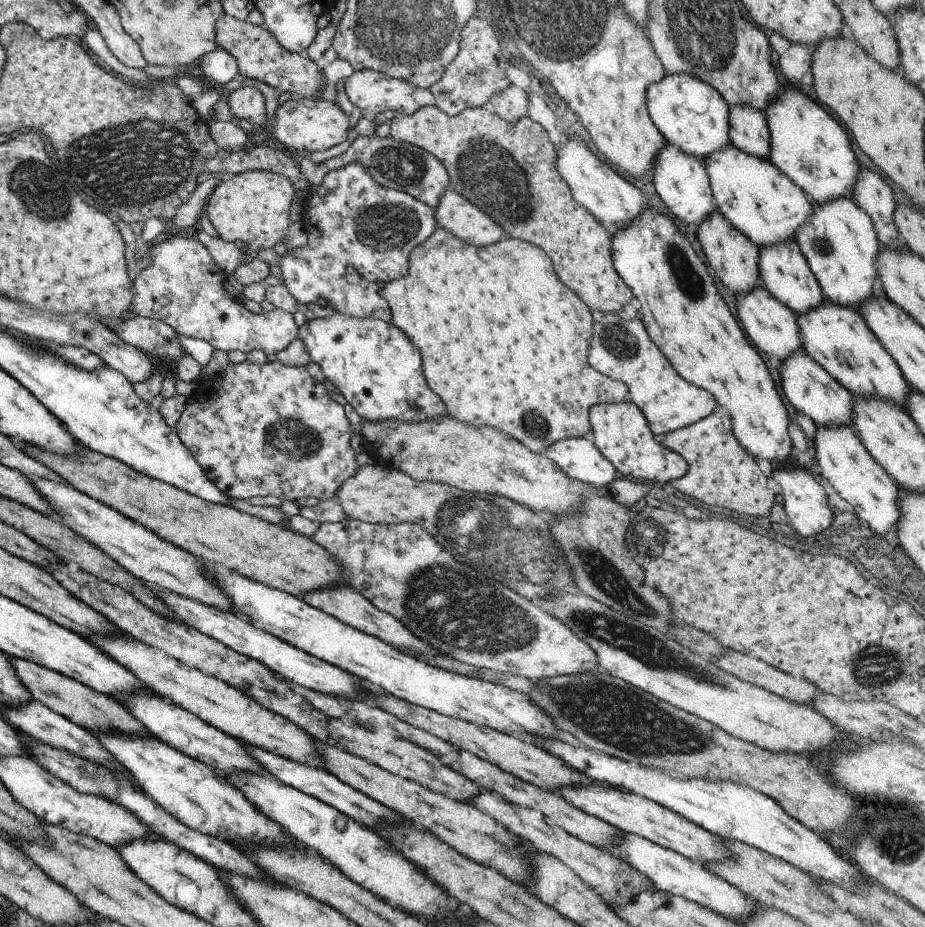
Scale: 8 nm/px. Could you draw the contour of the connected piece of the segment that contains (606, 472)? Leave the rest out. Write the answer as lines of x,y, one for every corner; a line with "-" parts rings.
590,436
569,437
550,444
543,454
569,478
605,490
616,476
613,465
595,448

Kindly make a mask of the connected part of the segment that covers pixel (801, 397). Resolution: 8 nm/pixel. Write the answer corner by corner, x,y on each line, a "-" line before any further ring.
801,348
787,355
780,364
781,388
785,398
796,411
811,418
815,427
829,425
851,425
852,396
818,362

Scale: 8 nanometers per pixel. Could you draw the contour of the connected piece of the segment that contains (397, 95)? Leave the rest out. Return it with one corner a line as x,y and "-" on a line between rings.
371,69
354,70
344,80
347,98
370,117
385,110
413,114
419,108
411,96
415,88
405,79
391,78

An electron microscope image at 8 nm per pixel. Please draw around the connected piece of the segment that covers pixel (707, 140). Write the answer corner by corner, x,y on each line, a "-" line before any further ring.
665,74
659,82
651,83
646,88
646,109
665,142
675,145
683,152
689,153
699,161
706,159
710,152
728,145
728,106
721,95
706,82
692,74

